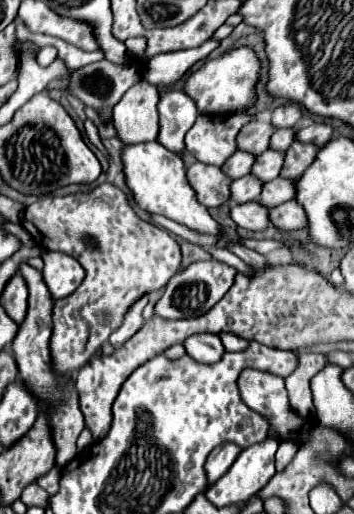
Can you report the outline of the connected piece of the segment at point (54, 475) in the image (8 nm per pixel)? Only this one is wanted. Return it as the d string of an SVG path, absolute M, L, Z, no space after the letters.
M53 467L47 475L43 475L43 477L39 477L37 479L37 485L39 487L43 487L49 495L55 495L55 491L59 489L59 467Z

